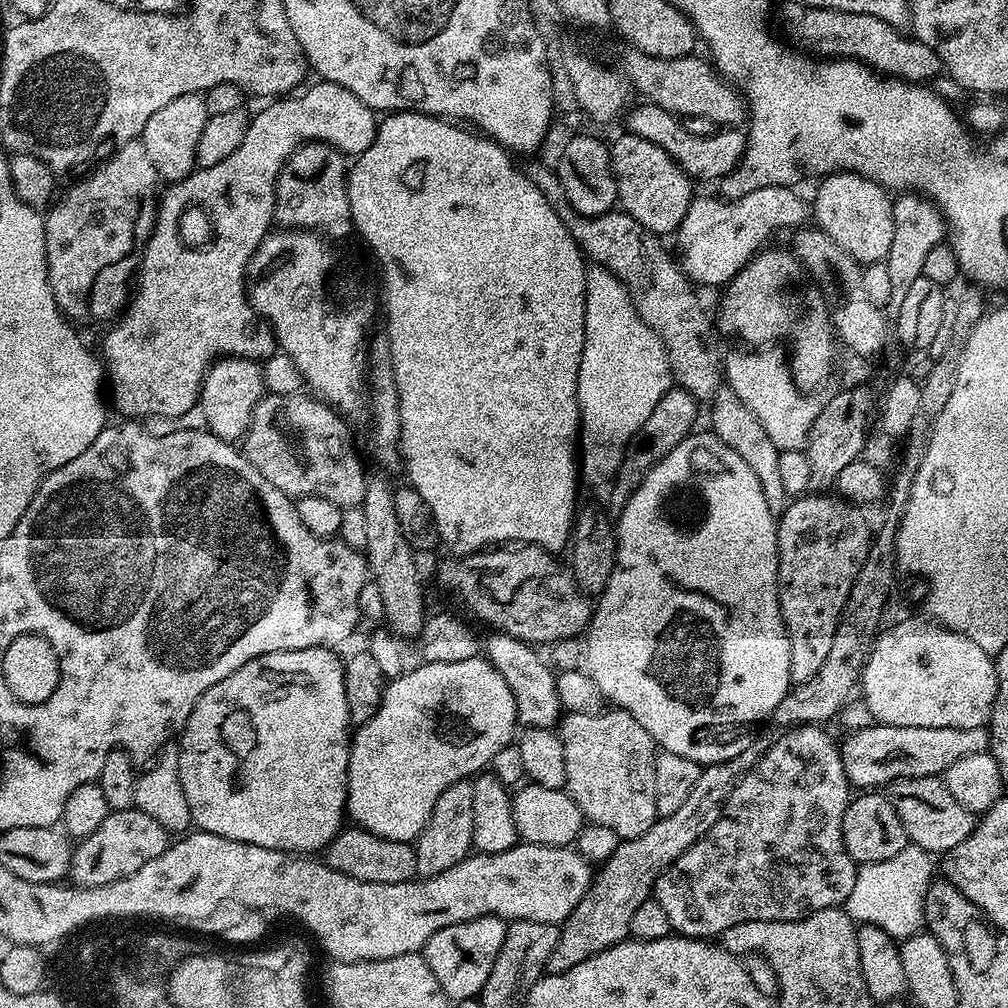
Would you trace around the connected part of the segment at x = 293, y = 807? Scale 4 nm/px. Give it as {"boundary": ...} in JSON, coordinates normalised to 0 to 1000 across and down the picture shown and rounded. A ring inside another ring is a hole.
{"boundary":[[[328,642],[305,643],[304,645],[284,645],[260,649],[244,661],[232,665],[228,673],[212,677],[192,700],[188,712],[183,717],[183,725],[177,731],[179,748],[179,775],[181,788],[188,800],[190,817],[199,825],[216,827],[220,831],[232,831],[236,835],[248,835],[252,839],[264,839],[277,845],[313,847],[339,823],[343,813],[345,796],[345,740],[347,737],[347,715],[343,700],[343,681],[341,680],[341,655],[333,652]]]}

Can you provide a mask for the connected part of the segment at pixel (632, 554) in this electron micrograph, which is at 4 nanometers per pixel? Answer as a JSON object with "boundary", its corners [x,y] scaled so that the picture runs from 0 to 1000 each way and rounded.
{"boundary":[[[688,431],[680,435],[677,438],[673,438],[673,442],[669,442],[669,446],[665,446],[665,450],[661,450],[661,454],[657,454],[651,461],[643,467],[641,474],[633,482],[633,486],[629,486],[629,490],[619,503],[614,505],[612,515],[609,520],[609,531],[611,534],[611,561],[605,569],[605,573],[601,577],[599,586],[595,588],[589,599],[587,608],[587,618],[581,624],[581,666],[583,672],[593,681],[596,691],[604,699],[621,704],[629,712],[629,716],[634,716],[637,724],[641,724],[641,728],[645,728],[645,732],[658,745],[665,748],[677,748],[677,752],[685,752],[690,758],[701,760],[704,758],[715,758],[718,754],[727,754],[731,748],[740,741],[739,735],[734,735],[730,730],[710,730],[710,722],[734,722],[737,718],[750,718],[753,714],[758,714],[762,709],[769,707],[773,703],[776,692],[786,679],[784,673],[784,633],[780,629],[780,621],[776,613],[776,605],[774,604],[774,585],[770,578],[772,573],[772,538],[770,537],[771,513],[764,510],[764,502],[760,502],[760,490],[756,490],[756,482],[752,478],[752,474],[748,474],[748,466],[744,466],[744,462],[740,462],[740,458],[736,458],[736,454],[732,454],[732,450],[728,450],[728,446],[724,446],[724,442],[720,442],[716,438],[708,432]]]}

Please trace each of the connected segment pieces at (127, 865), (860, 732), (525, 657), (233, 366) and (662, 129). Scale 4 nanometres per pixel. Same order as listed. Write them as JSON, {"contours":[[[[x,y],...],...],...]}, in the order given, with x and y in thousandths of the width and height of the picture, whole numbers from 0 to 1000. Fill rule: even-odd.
{"contours":[[[[135,802],[108,805],[106,812],[88,829],[82,830],[71,842],[71,858],[67,860],[70,876],[76,881],[105,879],[141,863],[145,855],[153,855],[157,847],[169,840],[169,827],[149,808],[141,808]]],[[[866,716],[861,722],[842,725],[833,738],[833,752],[842,779],[849,784],[873,784],[895,772],[932,771],[946,756],[962,752],[962,748],[981,745],[979,721],[951,722],[950,720],[883,720]]],[[[489,626],[478,635],[478,647],[484,656],[502,673],[502,681],[508,683],[510,700],[512,701],[513,715],[520,722],[547,722],[551,723],[558,713],[558,703],[552,684],[553,668],[543,658],[536,656],[531,642],[506,632],[502,628]]],[[[223,353],[211,360],[198,384],[196,404],[204,411],[205,428],[216,435],[234,438],[246,428],[256,399],[264,392],[262,367],[255,358],[239,353]]],[[[635,101],[635,104],[629,107],[621,115],[622,130],[633,137],[641,137],[641,141],[649,141],[649,145],[661,149],[661,153],[665,153],[667,160],[688,180],[714,179],[729,169],[730,162],[732,165],[737,160],[740,142],[737,130],[712,129],[707,135],[693,135],[685,133],[685,129],[681,129],[679,125],[679,119],[657,109],[657,105]]]]}

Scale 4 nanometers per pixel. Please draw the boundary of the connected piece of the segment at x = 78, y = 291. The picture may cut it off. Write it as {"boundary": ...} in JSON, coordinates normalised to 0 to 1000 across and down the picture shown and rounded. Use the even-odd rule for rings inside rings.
{"boundary":[[[139,137],[124,139],[116,147],[119,148],[92,175],[77,180],[63,195],[61,193],[47,207],[44,214],[48,279],[60,309],[76,322],[99,321],[102,317],[111,319],[123,309],[143,244],[155,225],[157,176],[153,161],[149,161],[149,153],[145,153],[143,140]]]}

